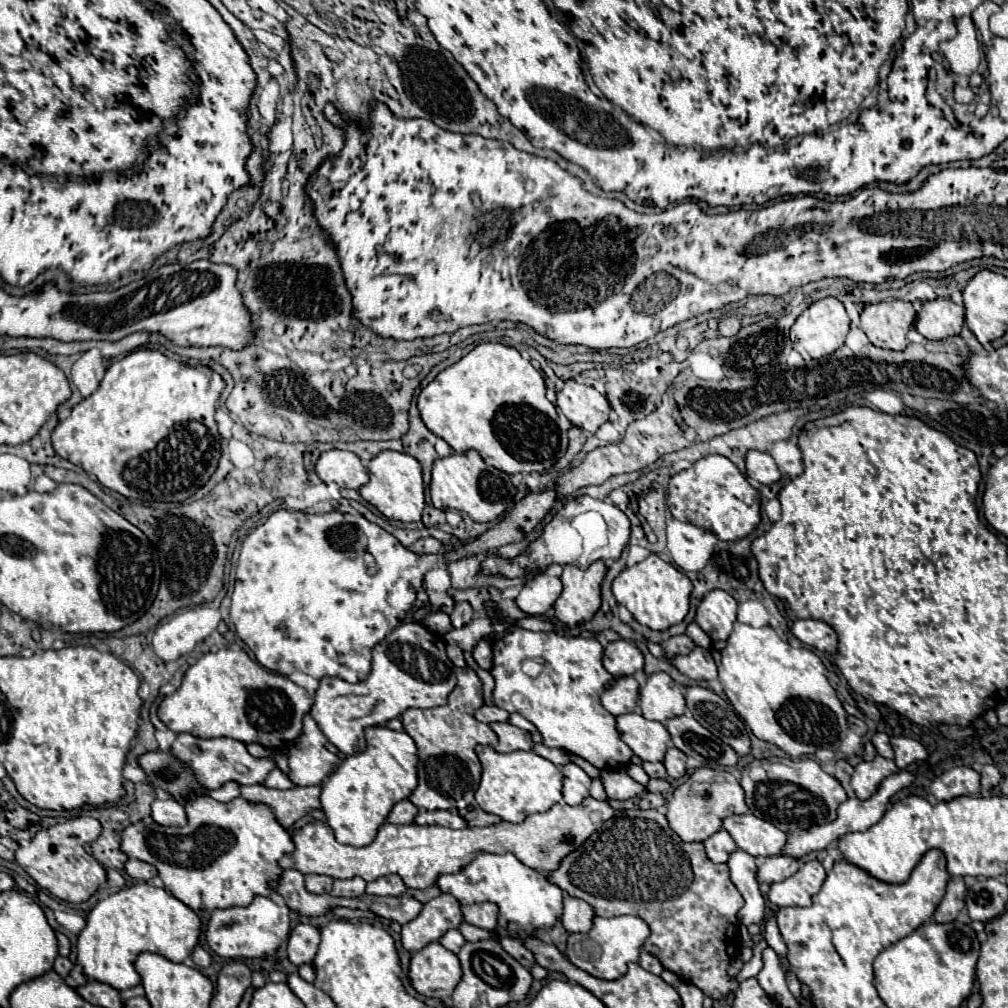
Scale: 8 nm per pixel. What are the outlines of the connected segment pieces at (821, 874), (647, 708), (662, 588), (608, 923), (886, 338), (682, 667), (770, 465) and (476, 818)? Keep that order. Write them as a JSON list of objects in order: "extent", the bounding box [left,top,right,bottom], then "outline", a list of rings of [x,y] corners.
[{"extent":[768,861,826,907],"outline":[[[818,861],[804,863],[790,879],[770,885],[768,899],[776,907],[808,907],[826,879],[826,871]]]},{"extent":[640,673,686,723],"outline":[[[666,673],[648,675],[646,685],[640,689],[642,715],[652,721],[664,723],[666,719],[686,713],[682,687]]]},{"extent":[612,553,692,631],"outline":[[[652,553],[642,563],[636,563],[634,567],[626,567],[612,583],[612,593],[616,601],[624,605],[640,625],[646,625],[656,631],[670,629],[672,625],[680,623],[686,617],[690,591],[692,591],[690,579],[656,553]]]},{"extent":[566,915,650,979],"outline":[[[622,915],[622,917],[596,917],[594,927],[590,933],[572,933],[568,937],[568,947],[566,947],[566,957],[570,963],[592,977],[598,979],[620,979],[626,973],[628,963],[636,963],[640,959],[640,949],[644,941],[648,939],[650,929],[648,925],[634,915]]]},{"extent":[860,301,916,351],"outline":[[[882,301],[864,307],[860,315],[860,329],[868,335],[870,343],[882,349],[904,351],[906,333],[916,319],[916,311],[908,301]]]},{"extent":[672,647,718,681],"outline":[[[696,647],[690,655],[678,655],[672,663],[676,665],[676,669],[680,673],[684,673],[690,679],[712,681],[712,679],[718,677],[716,663],[714,663],[710,651],[702,649],[702,647]]]},{"extent":[746,451,782,485],"outline":[[[760,451],[748,453],[746,471],[748,471],[750,479],[756,479],[762,485],[772,485],[772,483],[780,481],[780,477],[782,477],[774,459],[768,453],[760,453]]]},{"extent":[464,809,500,827],"outline":[[[472,809],[472,811],[468,811],[464,819],[466,819],[468,827],[486,827],[486,825],[494,825],[494,823],[500,821],[496,815],[484,813],[482,809]]]}]

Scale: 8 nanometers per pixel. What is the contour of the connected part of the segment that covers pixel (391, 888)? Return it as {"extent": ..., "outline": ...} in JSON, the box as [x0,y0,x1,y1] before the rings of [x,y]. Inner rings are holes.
{"extent":[366,875,406,897],"outline":[[[386,875],[378,881],[368,883],[366,893],[370,895],[392,895],[392,897],[400,897],[406,891],[406,885],[402,881],[400,875]]]}

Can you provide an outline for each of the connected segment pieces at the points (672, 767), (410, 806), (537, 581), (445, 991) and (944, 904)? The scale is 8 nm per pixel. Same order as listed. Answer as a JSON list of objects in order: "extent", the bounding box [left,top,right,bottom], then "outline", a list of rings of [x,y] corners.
[{"extent":[664,747,686,779],"outline":[[[670,747],[666,751],[666,759],[664,759],[664,767],[668,771],[670,779],[680,779],[686,775],[686,755],[682,755],[682,751],[678,751],[676,747]]]},{"extent":[388,799,418,825],"outline":[[[402,799],[400,803],[396,803],[388,815],[388,821],[394,825],[408,825],[414,821],[418,813],[418,807],[414,803],[410,803],[410,799]]]},{"extent":[516,573,562,615],"outline":[[[538,573],[532,579],[528,579],[516,597],[516,605],[526,615],[544,615],[554,601],[562,593],[562,583],[558,577],[548,573]]]},{"extent":[408,941,462,999],"outline":[[[434,941],[412,955],[408,975],[420,995],[444,999],[452,995],[462,977],[462,969],[458,957]]]},{"extent":[934,879,966,923],"outline":[[[950,879],[948,891],[946,891],[944,899],[940,901],[936,913],[934,913],[934,921],[938,921],[938,923],[954,921],[958,911],[964,907],[964,895],[966,895],[966,883]]]}]

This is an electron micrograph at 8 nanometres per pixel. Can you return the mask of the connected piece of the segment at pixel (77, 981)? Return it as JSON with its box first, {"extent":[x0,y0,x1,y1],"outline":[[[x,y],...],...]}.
{"extent":[66,965,86,987],"outline":[[[74,965],[74,969],[68,973],[68,977],[66,977],[66,983],[70,985],[70,987],[80,987],[80,985],[84,985],[86,983],[86,977],[84,977],[84,973],[82,973],[82,967],[80,965]]]}

